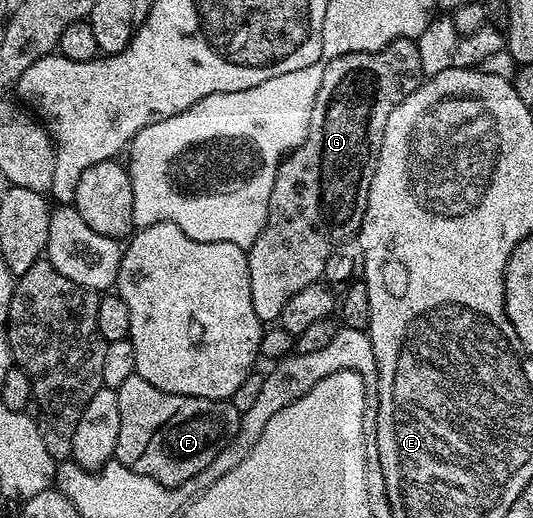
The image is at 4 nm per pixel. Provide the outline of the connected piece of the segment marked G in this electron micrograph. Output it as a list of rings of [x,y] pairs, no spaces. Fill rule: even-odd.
[[[411,38],[394,40],[376,52],[350,52],[338,56],[326,61],[323,69],[325,78],[321,78],[321,90],[317,90],[315,95],[305,142],[281,162],[273,182],[273,194],[269,194],[265,226],[257,242],[246,249],[253,310],[264,322],[278,321],[281,310],[285,310],[285,302],[289,302],[297,290],[320,283],[329,254],[333,254],[338,244],[354,237],[362,229],[369,186],[373,182],[381,138],[385,134],[385,122],[389,122],[389,114],[393,114],[395,107],[419,89],[425,79],[421,54],[416,41]]]

